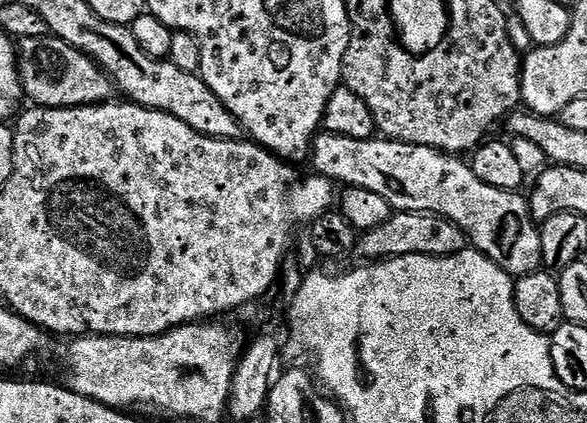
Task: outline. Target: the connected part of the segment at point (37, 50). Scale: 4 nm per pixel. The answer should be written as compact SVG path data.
M27 37L19 44L17 73L21 76L21 91L39 108L82 108L92 104L108 104L114 99L115 85L102 68L87 54L75 50L56 38Z

